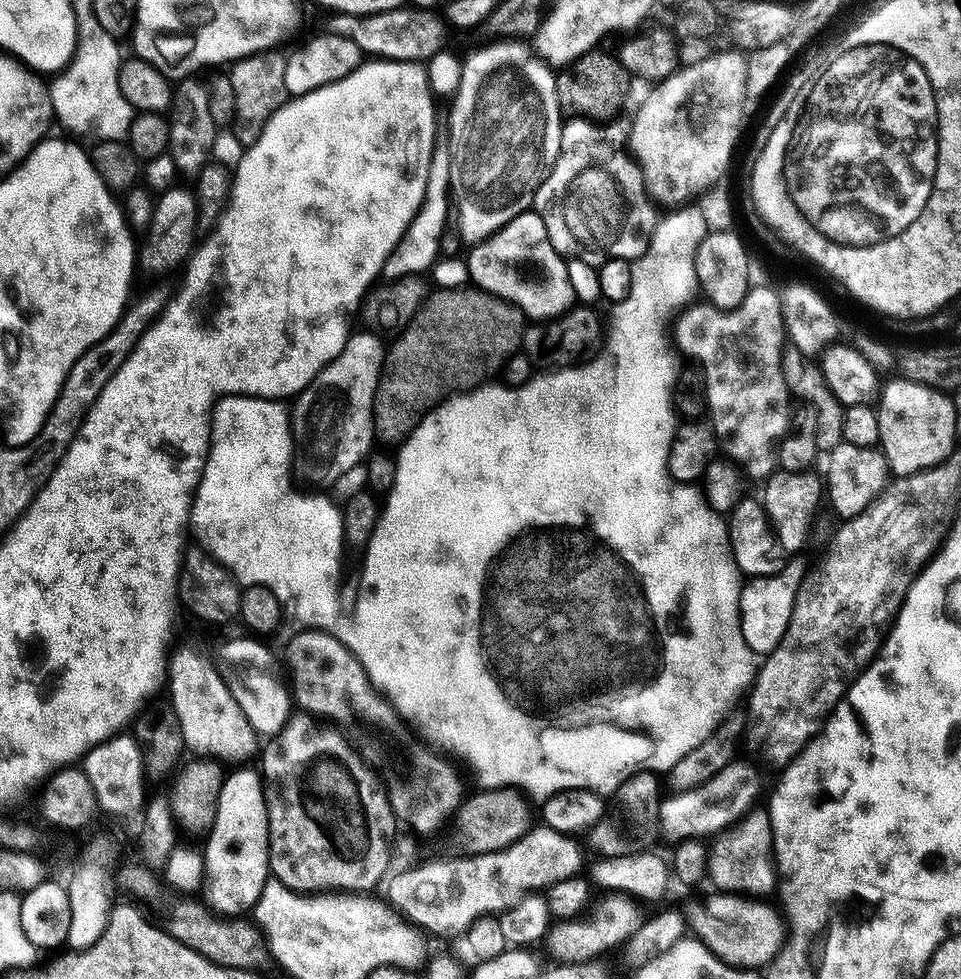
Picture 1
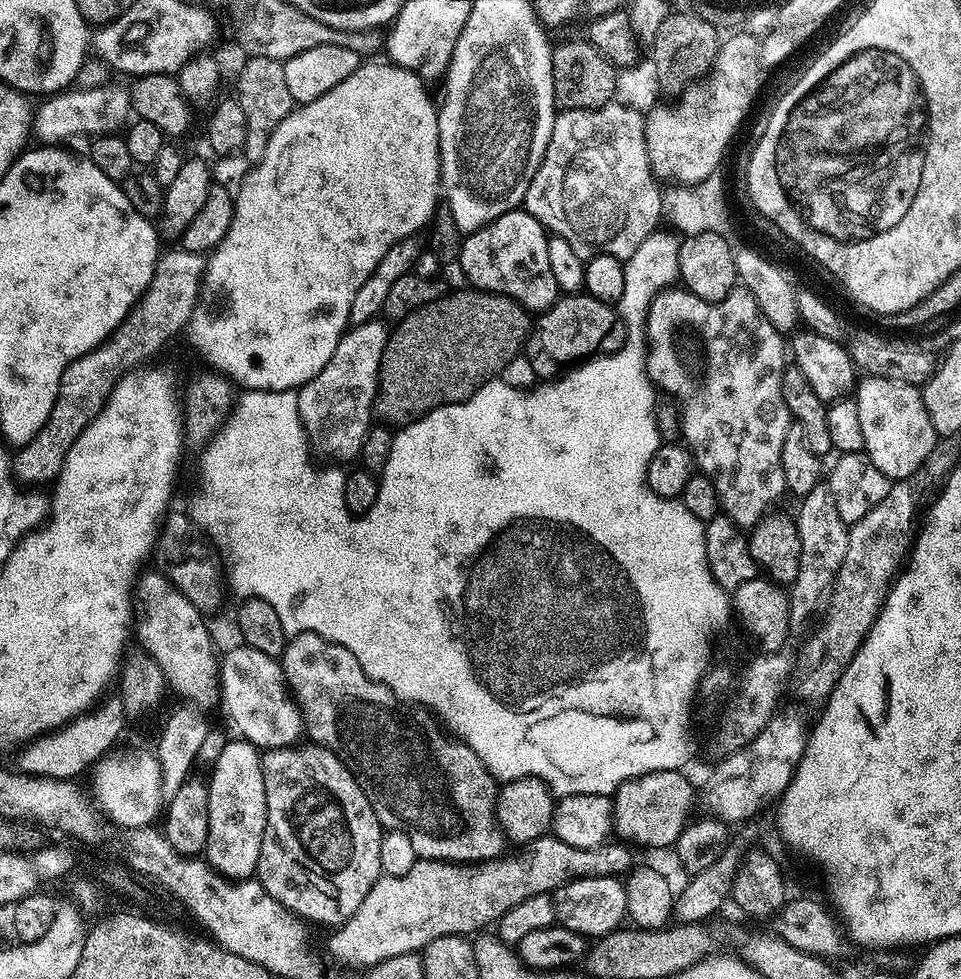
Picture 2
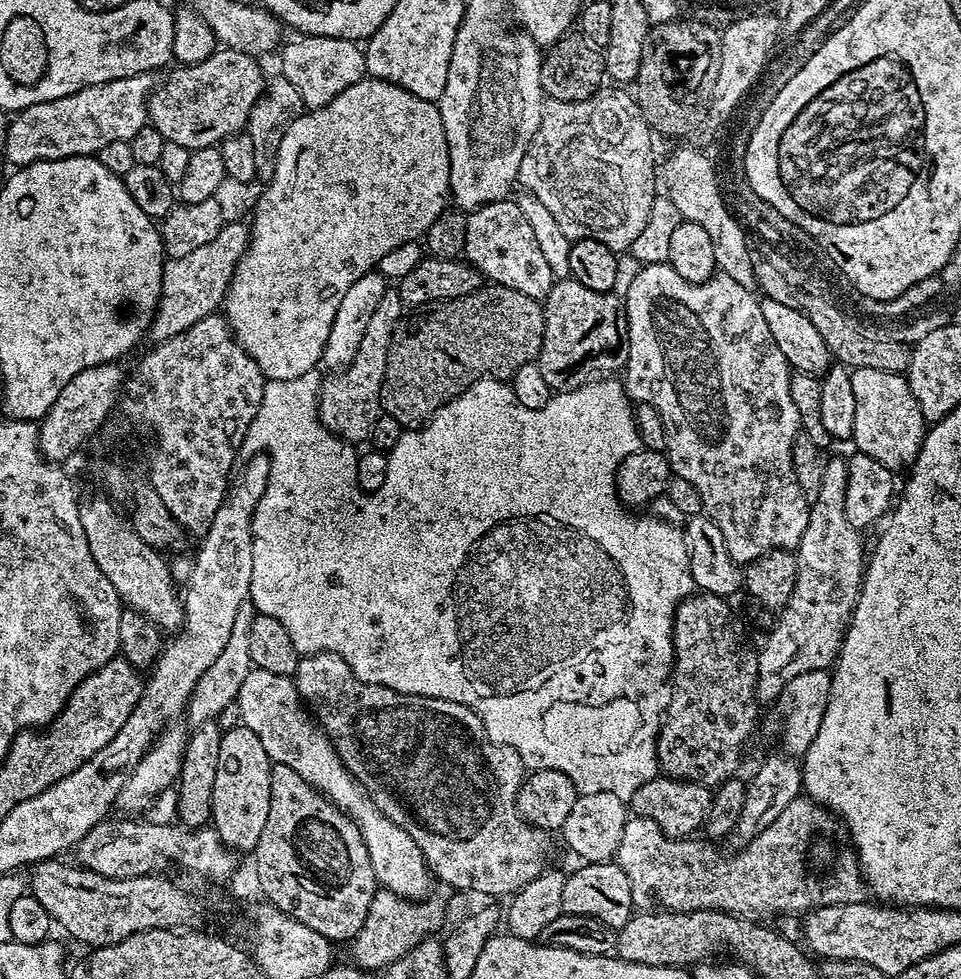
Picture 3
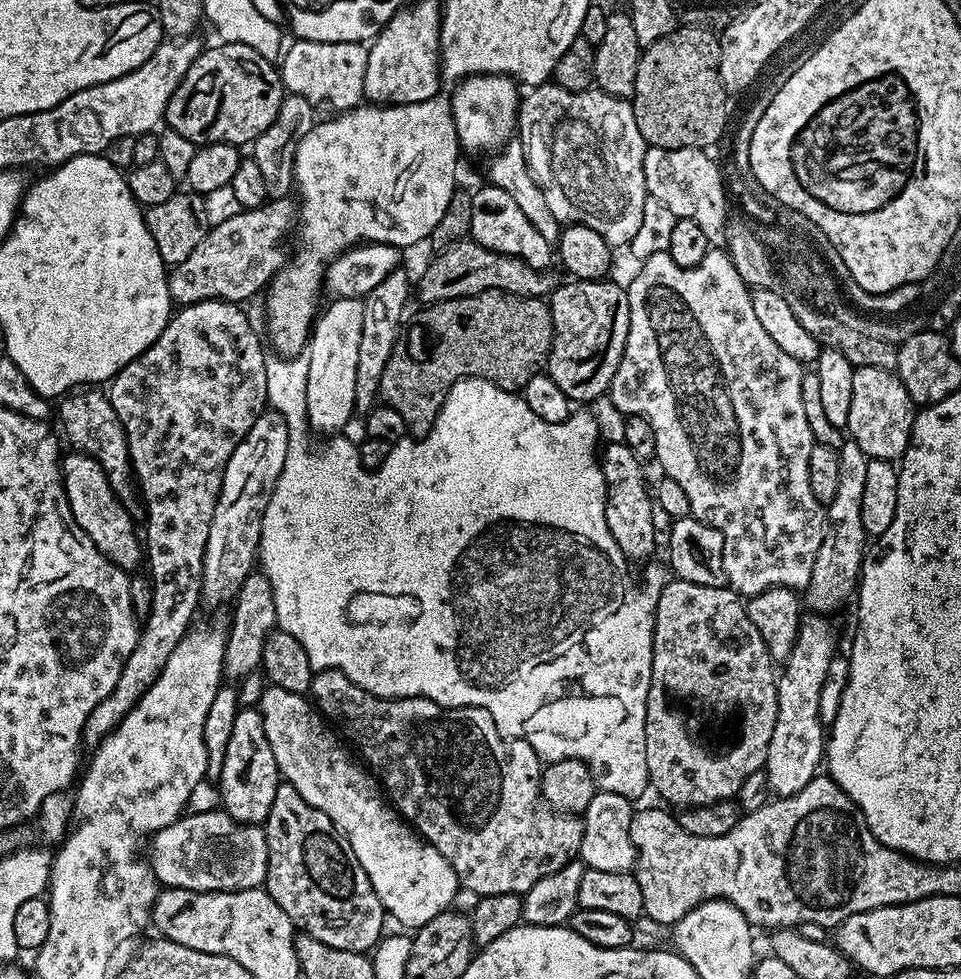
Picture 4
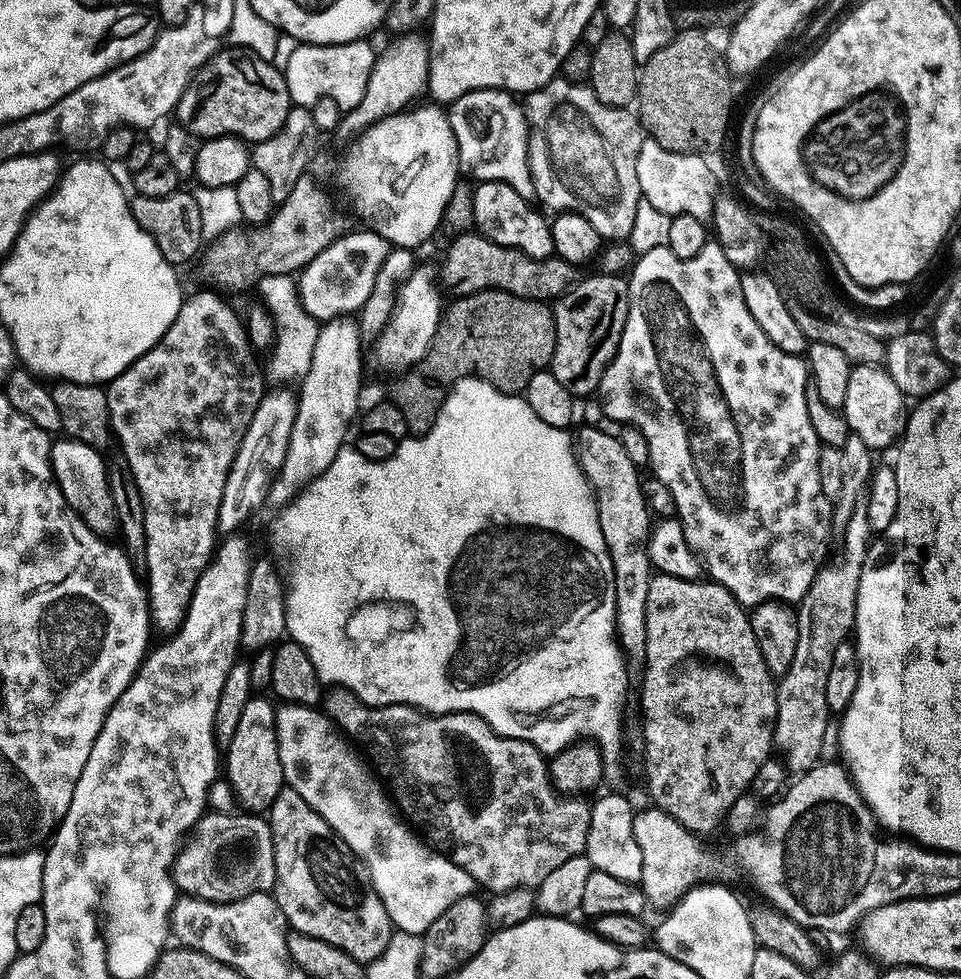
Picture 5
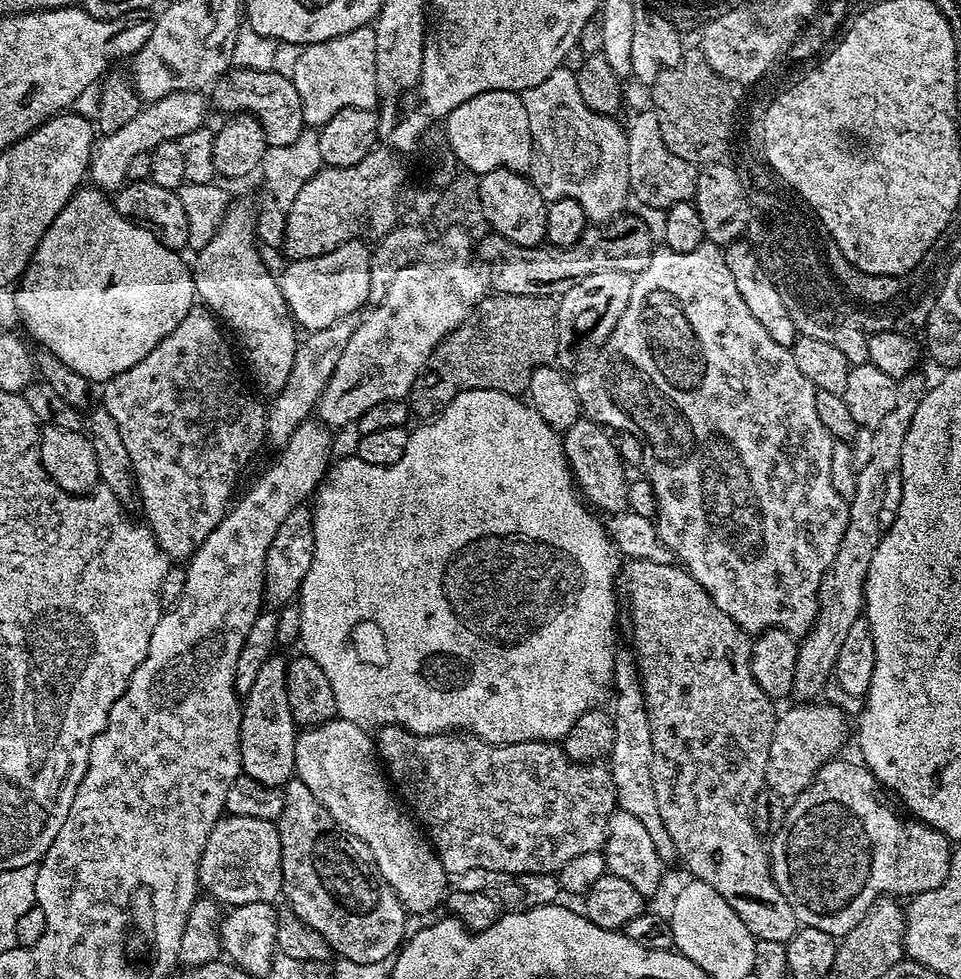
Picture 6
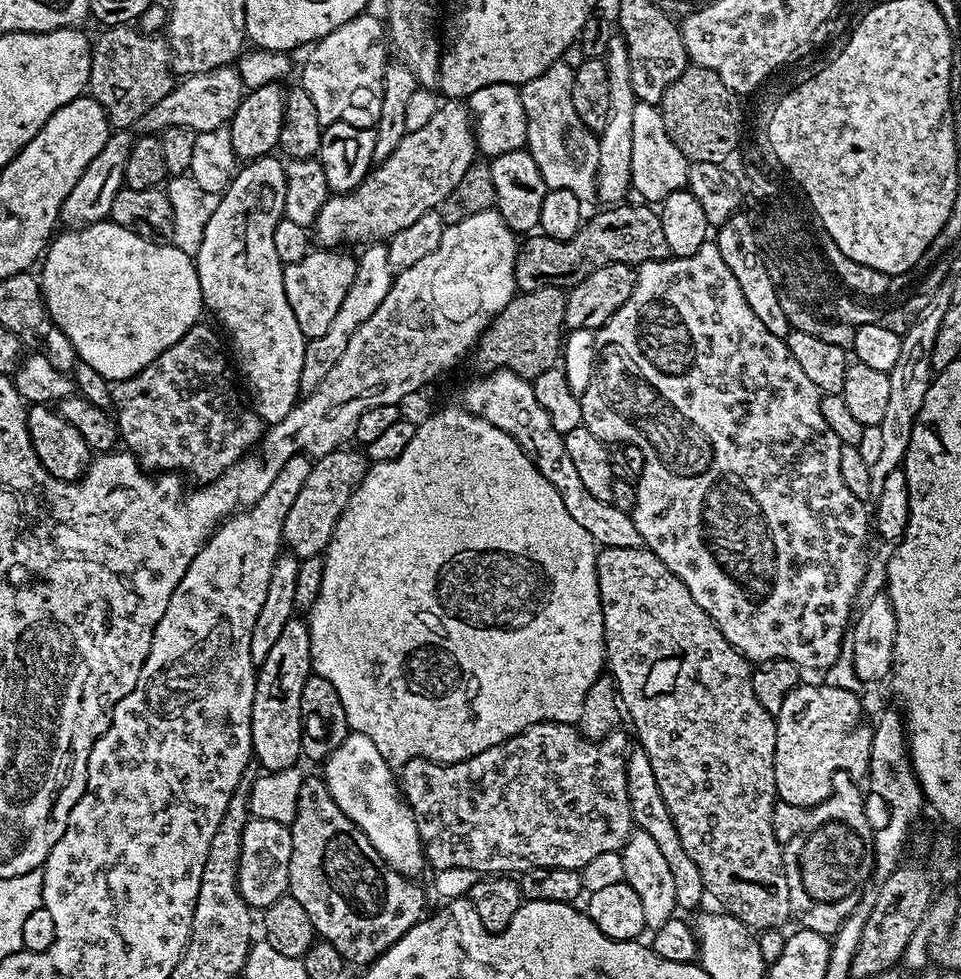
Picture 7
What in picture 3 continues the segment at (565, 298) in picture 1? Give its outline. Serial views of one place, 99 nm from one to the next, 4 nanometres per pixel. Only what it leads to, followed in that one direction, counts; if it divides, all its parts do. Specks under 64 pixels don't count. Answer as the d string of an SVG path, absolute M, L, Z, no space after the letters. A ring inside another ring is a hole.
M512 198L490 202L481 208L471 209L467 213L467 218L463 259L480 271L480 275L485 281L510 286L510 290L519 290L521 294L526 294L529 298L543 302L550 294L554 277L550 266L546 263L546 257L542 254L542 249L538 247L530 222L526 219L526 214L522 214L519 203Z

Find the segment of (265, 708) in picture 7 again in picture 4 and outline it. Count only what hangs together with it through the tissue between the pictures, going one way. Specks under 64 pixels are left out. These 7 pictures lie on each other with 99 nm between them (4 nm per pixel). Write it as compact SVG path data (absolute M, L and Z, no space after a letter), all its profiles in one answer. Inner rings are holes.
M259 707L241 708L238 718L234 718L234 730L230 733L230 743L226 745L226 758L218 781L223 811L240 824L263 825L270 814L270 806L274 806L274 794L281 782L280 771L274 762L274 750L270 750L270 742L266 742L266 726L262 726Z

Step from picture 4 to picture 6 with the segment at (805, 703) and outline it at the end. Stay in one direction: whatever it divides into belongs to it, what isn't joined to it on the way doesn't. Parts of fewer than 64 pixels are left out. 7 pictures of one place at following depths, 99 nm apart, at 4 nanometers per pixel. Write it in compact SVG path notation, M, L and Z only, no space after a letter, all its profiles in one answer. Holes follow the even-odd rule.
M917 370L910 376L896 381L896 401L894 410L886 414L880 425L874 429L874 454L866 466L856 473L854 498L848 505L848 522L846 534L842 534L840 549L836 560L824 572L820 583L820 594L816 601L820 612L811 632L799 641L798 666L794 666L794 686L792 696L800 702L812 702L816 696L833 679L836 671L836 659L842 641L850 634L850 626L861 619L864 612L864 583L870 570L870 558L874 550L878 550L878 542L882 529L878 522L878 513L882 510L882 498L886 494L886 478L894 474L900 467L902 446L906 446L906 430L910 430L910 422L914 422L914 413L922 402L926 391L923 371Z

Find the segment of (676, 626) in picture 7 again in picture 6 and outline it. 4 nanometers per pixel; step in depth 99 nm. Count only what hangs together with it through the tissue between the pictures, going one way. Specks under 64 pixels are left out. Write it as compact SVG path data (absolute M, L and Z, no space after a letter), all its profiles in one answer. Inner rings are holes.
M628 560L622 568L622 592L628 595L628 620L632 623L631 651L638 661L640 670L640 683L644 686L644 698L648 707L648 717L652 727L652 741L654 742L654 762L652 773L654 774L654 795L658 801L658 814L662 814L662 822L666 822L666 830L670 838L674 838L674 846L679 863L685 864L692 871L695 879L706 882L722 898L726 898L726 906L742 918L742 926L750 930L750 934L757 940L766 942L778 942L787 945L792 935L797 930L798 921L794 910L790 910L790 902L786 902L786 894L778 890L778 886L772 877L772 862L769 849L762 841L761 833L756 831L752 821L752 807L756 796L766 787L764 775L766 774L766 762L770 758L770 742L774 738L774 726L778 715L777 705L766 694L762 694L762 686L754 682L754 674L750 670L750 658L752 657L752 640L749 633L743 632L730 618L730 614L722 614L706 590L698 586L698 582L682 566L675 563L663 564L662 562L650 562L649 560Z

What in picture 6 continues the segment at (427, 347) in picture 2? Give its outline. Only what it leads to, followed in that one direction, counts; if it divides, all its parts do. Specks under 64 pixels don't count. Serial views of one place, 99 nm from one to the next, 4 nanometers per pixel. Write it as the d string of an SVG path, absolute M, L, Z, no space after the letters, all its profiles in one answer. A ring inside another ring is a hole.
M489 294L483 300L479 300L472 313L428 355L424 369L416 376L414 386L406 397L411 415L421 416L419 419L427 422L439 416L454 397L466 390L498 390L514 397L527 393L534 370L538 370L544 364L552 364L557 359L557 303L557 297L554 296L503 294Z

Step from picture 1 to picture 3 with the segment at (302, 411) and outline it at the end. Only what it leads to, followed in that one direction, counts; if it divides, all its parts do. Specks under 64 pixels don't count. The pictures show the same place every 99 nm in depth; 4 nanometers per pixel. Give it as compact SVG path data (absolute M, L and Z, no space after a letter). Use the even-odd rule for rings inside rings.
M385 291L382 302L378 302L378 310L374 310L370 322L366 322L366 334L362 334L362 342L358 342L354 358L321 383L316 410L320 413L321 423L341 440L357 442L371 437L374 422L382 414L380 383L386 374L386 354L390 350L394 330L405 312L406 306L400 300L399 291Z

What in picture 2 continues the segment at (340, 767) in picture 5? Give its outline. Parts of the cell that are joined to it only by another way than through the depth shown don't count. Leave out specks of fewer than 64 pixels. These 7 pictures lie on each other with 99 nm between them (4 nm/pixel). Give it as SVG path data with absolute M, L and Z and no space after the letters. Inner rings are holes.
M233 647L233 652L225 660L223 657L218 672L218 690L228 703L228 716L233 724L231 727L236 727L243 739L261 750L293 747L304 732L304 721L284 682L281 661L277 657L262 654L262 650L239 647Z

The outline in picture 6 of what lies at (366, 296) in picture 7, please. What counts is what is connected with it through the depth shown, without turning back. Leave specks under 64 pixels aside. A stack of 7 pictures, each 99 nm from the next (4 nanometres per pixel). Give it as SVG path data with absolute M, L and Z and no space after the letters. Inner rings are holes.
M355 315L342 317L340 321L317 332L309 331L296 345L294 366L290 370L290 378L278 395L271 397L266 408L266 440L269 445L283 446L288 443L290 434L298 430L305 420L316 411L316 404L322 398L330 378L334 374L334 366L338 366L338 358L342 358L342 350L346 350L346 342L350 342L350 334L354 334L358 323Z

